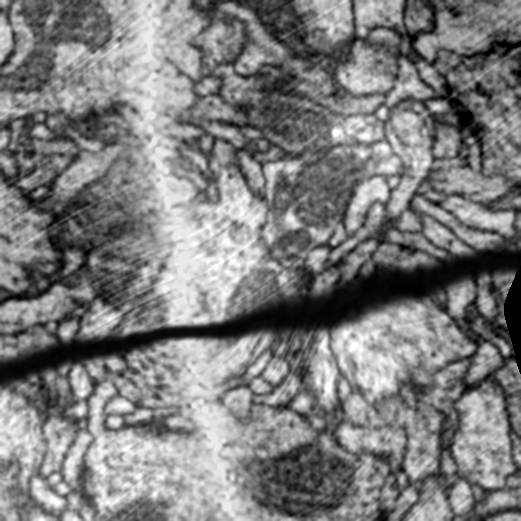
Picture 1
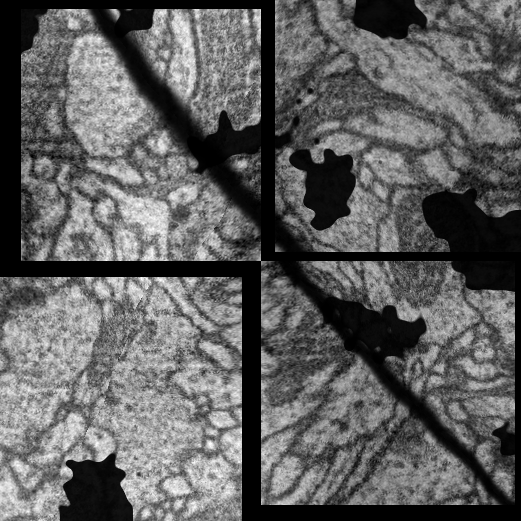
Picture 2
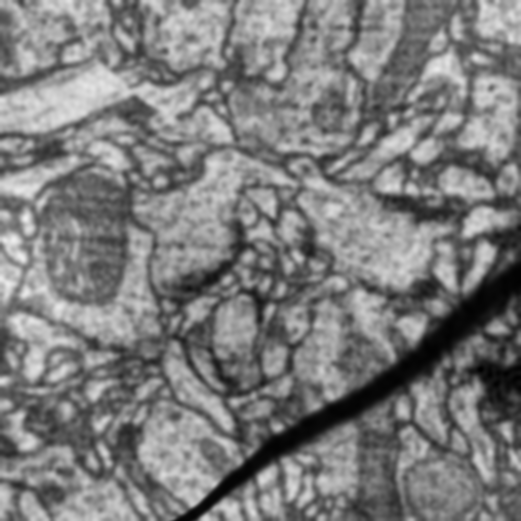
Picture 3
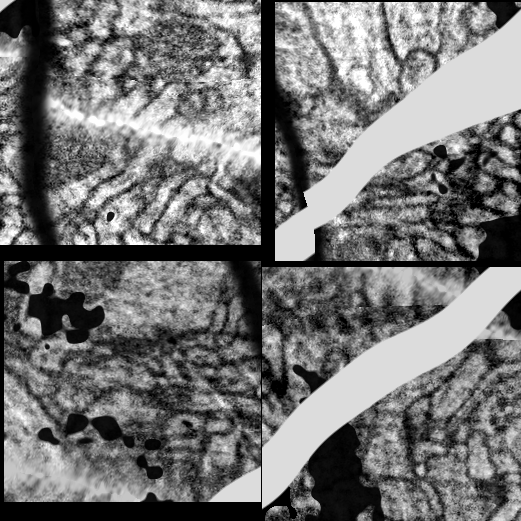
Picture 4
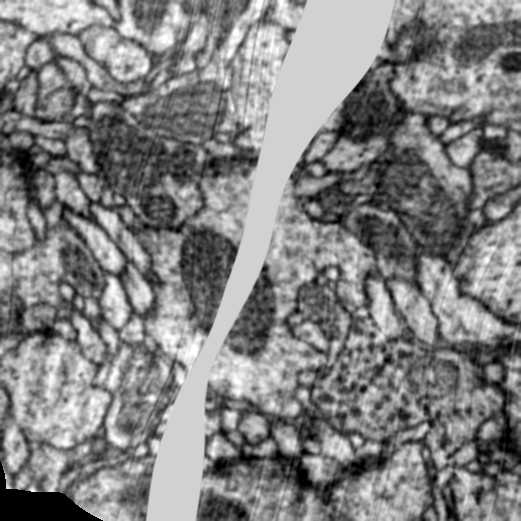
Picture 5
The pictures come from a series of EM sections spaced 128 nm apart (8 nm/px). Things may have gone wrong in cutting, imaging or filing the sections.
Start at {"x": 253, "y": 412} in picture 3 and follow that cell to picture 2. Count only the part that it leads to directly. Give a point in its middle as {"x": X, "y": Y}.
{"x": 217, "y": 388}

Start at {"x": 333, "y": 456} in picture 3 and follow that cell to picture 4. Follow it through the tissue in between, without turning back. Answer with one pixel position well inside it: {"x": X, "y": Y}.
{"x": 465, "y": 510}

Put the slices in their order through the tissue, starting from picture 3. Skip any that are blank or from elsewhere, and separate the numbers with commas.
3, 2, 4, 1, 5

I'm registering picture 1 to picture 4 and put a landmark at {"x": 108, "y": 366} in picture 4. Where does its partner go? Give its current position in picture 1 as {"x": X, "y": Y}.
{"x": 58, "y": 152}

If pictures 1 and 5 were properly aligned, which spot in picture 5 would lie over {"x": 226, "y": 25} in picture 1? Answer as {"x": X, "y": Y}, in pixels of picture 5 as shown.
{"x": 245, "y": 59}

